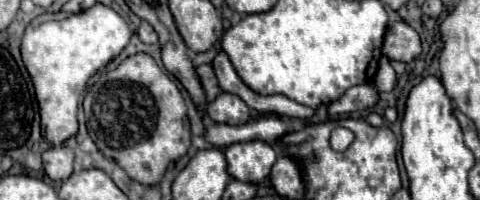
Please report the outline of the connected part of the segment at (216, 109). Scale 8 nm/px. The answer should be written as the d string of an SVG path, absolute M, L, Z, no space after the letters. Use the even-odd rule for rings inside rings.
M220 93L214 103L208 105L208 117L224 125L242 125L250 119L250 109L244 101L232 93Z

